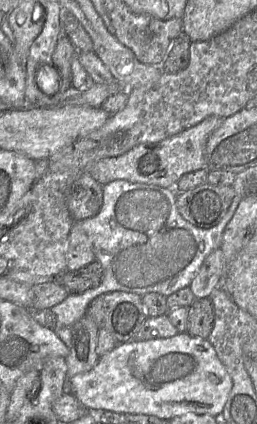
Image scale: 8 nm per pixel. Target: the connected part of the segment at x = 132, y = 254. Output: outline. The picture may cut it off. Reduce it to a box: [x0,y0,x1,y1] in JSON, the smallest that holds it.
[50,180,241,328]

